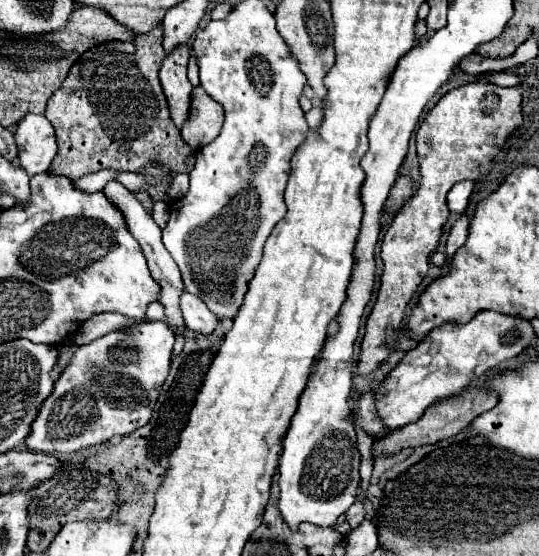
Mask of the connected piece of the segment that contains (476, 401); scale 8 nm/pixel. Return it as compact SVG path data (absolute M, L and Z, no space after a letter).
M472 388L470 392L464 392L460 396L452 396L448 400L442 400L442 402L434 404L430 410L426 410L420 420L408 424L406 428L392 430L388 436L376 440L376 444L374 444L374 456L394 454L394 452L398 452L402 448L416 448L416 446L434 444L434 442L440 442L444 438L450 438L450 436L458 434L462 428L466 428L476 416L480 416L482 412L494 408L494 404L496 404L494 394L484 394L478 388Z

